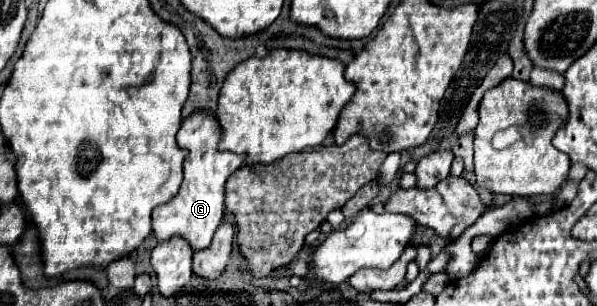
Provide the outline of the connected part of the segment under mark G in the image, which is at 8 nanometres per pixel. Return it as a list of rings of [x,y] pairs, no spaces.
[[[195,111],[183,119],[181,129],[177,131],[177,143],[189,151],[183,165],[185,177],[177,195],[153,209],[153,231],[157,241],[167,241],[173,235],[181,235],[195,251],[205,249],[211,243],[211,237],[225,213],[225,183],[245,163],[245,153],[237,155],[231,151],[219,151],[219,141],[221,125],[211,111]]]

